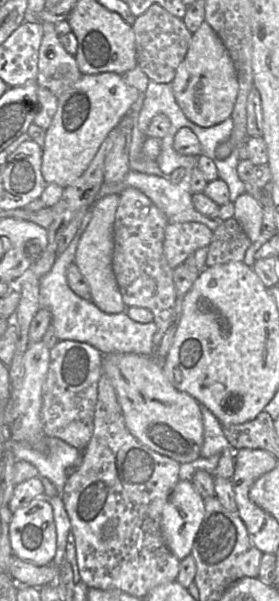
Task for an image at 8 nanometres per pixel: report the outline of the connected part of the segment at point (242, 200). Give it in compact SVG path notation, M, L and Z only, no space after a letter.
M244 193L234 202L234 219L243 228L250 241L255 242L262 233L263 207L258 201Z

